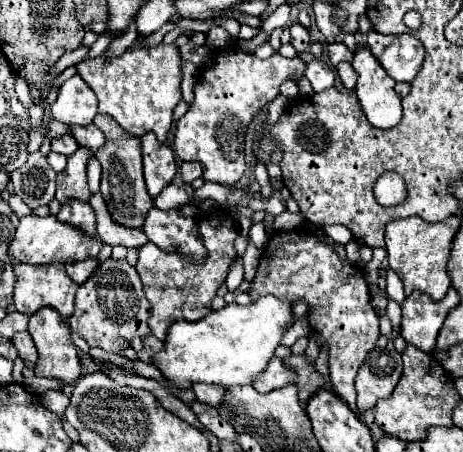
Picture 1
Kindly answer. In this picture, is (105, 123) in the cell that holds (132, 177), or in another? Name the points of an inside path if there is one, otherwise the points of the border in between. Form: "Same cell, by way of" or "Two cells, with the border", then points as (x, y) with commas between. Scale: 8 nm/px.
Same cell, by way of (128, 148)

